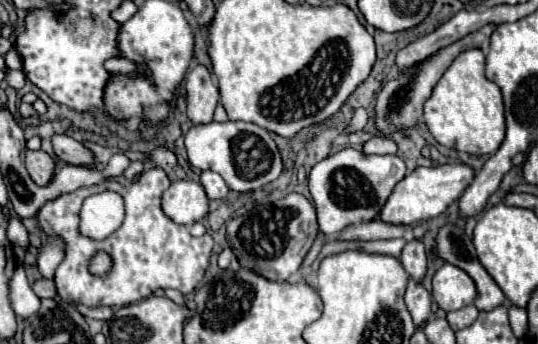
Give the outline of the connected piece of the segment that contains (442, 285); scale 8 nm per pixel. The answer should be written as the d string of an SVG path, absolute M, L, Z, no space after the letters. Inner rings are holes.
M442 265L432 277L432 297L440 309L456 311L470 305L476 297L474 281L454 265Z

